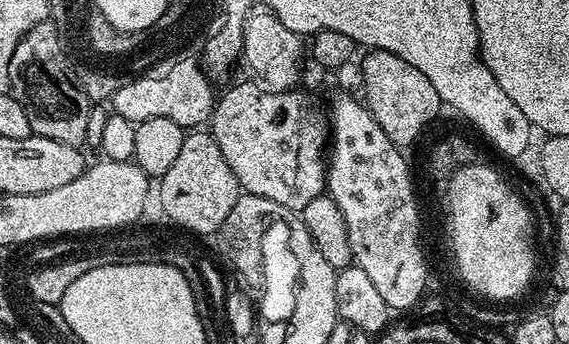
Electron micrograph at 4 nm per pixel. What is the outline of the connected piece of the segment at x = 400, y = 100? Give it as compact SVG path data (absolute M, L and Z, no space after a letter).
M380 48L364 51L363 65L359 72L363 75L362 99L367 108L377 118L381 130L389 134L389 138L398 148L410 149L409 146L423 132L423 127L438 114L441 101L437 90L433 90L433 82L417 70L417 66L409 66L405 58L397 58L397 54L389 54Z

